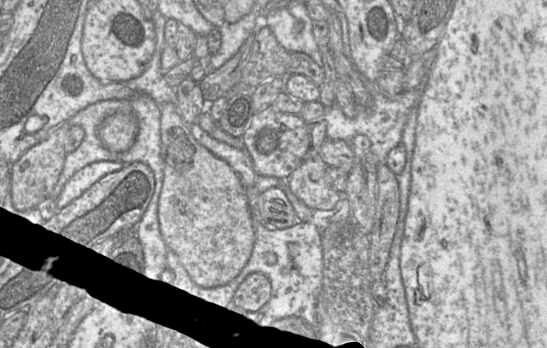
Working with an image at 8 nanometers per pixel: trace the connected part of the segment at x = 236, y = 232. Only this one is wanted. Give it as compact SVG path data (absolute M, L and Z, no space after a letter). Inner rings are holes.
M174 103L161 105L160 134L164 164L158 203L160 233L197 283L223 286L242 271L255 242L246 187L226 161L197 142Z

